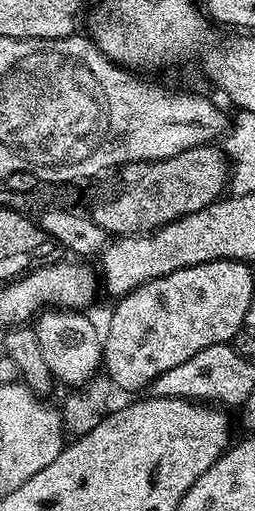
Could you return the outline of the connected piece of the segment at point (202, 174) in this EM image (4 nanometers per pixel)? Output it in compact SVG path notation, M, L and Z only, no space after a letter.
M215 144L197 145L188 151L180 151L180 155L172 155L163 161L133 161L131 165L121 166L117 170L118 186L114 193L102 197L91 209L88 216L100 227L104 227L107 235L115 238L148 234L158 228L170 224L184 215L192 215L213 201L219 200L227 192L230 167L226 154Z

